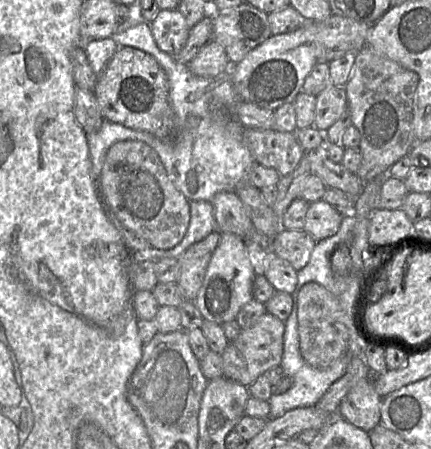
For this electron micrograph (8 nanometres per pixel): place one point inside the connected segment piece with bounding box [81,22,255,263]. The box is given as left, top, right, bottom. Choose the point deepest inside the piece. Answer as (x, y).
(202, 161)

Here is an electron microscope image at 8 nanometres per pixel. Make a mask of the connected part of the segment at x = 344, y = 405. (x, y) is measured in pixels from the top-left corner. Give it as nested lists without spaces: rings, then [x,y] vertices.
[[[371,376],[358,381],[339,405],[342,418],[366,432],[381,423],[382,397],[375,391]]]

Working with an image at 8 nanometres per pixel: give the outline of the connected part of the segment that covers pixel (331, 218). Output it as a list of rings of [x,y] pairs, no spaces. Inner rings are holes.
[[[318,200],[310,203],[305,220],[304,231],[319,241],[335,235],[343,216],[329,203]]]

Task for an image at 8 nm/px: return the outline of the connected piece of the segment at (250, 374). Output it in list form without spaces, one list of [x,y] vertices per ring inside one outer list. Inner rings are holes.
[[[269,312],[261,315],[249,327],[241,329],[221,354],[224,377],[249,387],[266,371],[279,366],[283,356],[284,332],[285,322]]]

